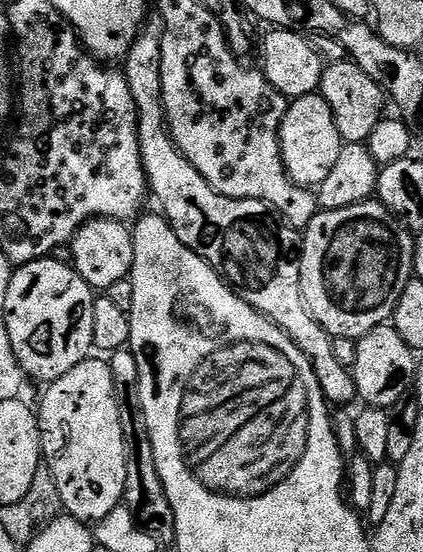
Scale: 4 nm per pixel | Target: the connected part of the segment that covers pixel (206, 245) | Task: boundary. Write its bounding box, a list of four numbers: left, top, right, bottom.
[121,18,356,405]

